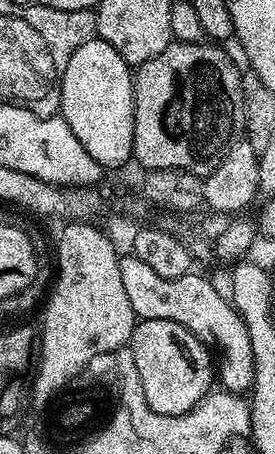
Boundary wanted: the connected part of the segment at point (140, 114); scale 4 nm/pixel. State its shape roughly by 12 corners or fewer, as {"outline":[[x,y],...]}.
{"outline":[[216,43],[135,70],[141,170],[208,177],[244,127],[242,69]]}

